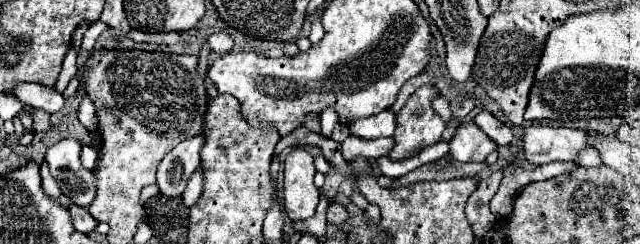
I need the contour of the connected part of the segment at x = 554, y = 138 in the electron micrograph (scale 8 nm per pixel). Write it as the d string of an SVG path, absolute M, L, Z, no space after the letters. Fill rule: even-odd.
M533 123L523 135L523 153L531 165L551 161L573 161L587 145L587 131L549 127Z

